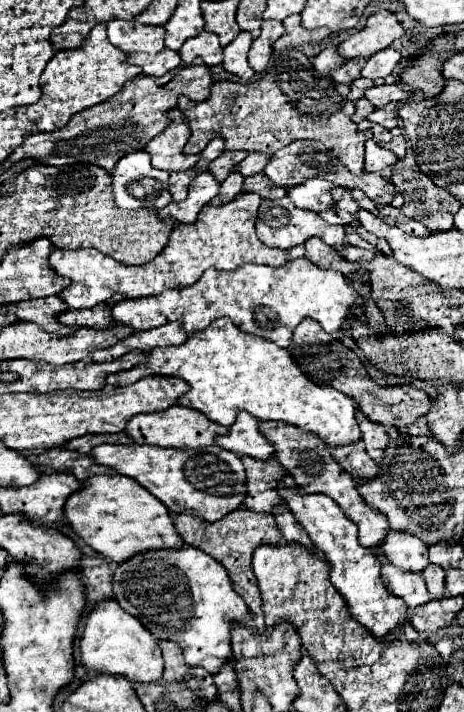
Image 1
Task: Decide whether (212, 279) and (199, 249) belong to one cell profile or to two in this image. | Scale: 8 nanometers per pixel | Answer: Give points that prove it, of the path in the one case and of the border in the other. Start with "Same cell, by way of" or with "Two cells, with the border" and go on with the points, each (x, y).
Two cells, with the border (160, 295), (160, 293), (167, 290), (183, 289), (193, 285), (211, 268), (219, 269), (220, 271), (234, 271), (234, 269), (248, 263), (265, 265)

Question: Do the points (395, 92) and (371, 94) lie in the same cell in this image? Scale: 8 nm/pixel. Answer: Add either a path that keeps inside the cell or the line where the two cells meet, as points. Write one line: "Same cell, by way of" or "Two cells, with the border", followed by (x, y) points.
Same cell, by way of (388, 90)

